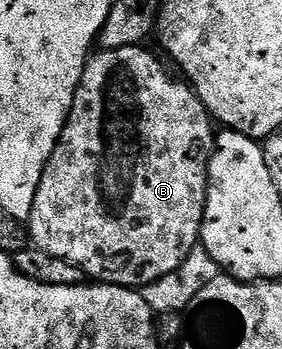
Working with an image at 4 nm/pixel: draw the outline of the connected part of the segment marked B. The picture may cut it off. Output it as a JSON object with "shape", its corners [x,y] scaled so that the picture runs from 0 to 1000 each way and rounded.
{"shape":[[[472,126],[450,138],[379,138],[323,158],[284,223],[284,246],[270,258],[270,281],[255,292],[255,315],[234,341],[220,390],[191,421],[184,453],[163,467],[163,484],[149,490],[142,533],[128,544],[128,579],[113,579],[99,676],[117,708],[156,716],[156,728],[184,728],[184,739],[227,739],[227,751],[255,751],[255,762],[337,805],[479,831],[500,831],[521,814],[582,797],[582,785],[610,785],[610,774],[624,774],[624,762],[667,739],[674,719],[706,708],[730,599],[730,536],[745,530],[745,447],[759,438],[766,355],[688,255],[642,226],[631,229],[613,229],[589,209],[585,189],[518,132]]]}

